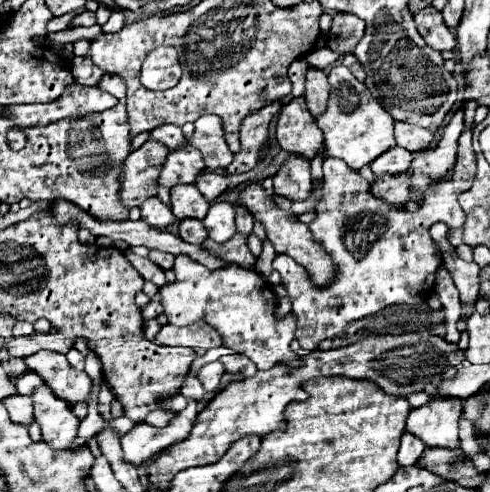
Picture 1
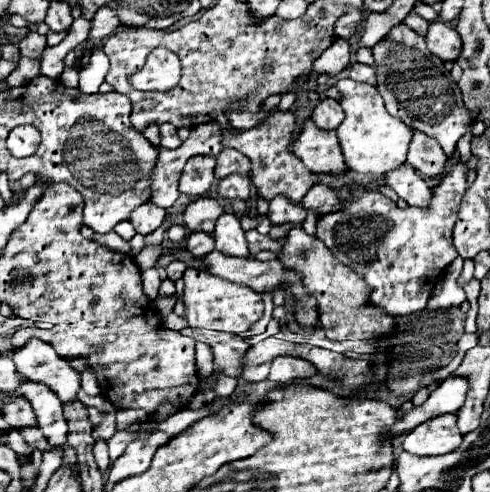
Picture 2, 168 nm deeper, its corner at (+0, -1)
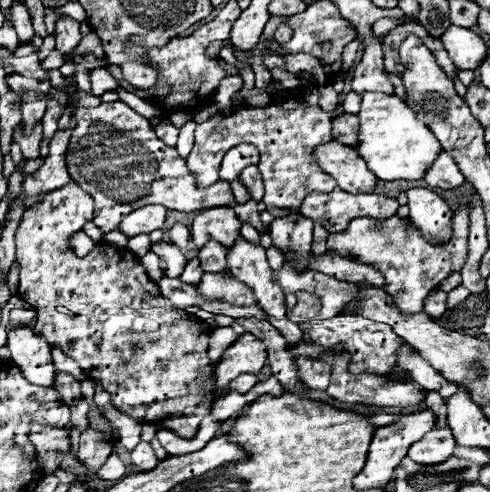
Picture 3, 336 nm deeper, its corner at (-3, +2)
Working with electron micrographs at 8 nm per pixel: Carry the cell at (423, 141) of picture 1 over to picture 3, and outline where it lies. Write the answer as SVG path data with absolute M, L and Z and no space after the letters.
M446 151L440 153L438 161L434 163L434 169L430 169L430 173L426 173L426 185L428 187L438 187L438 189L456 189L464 183L464 175L460 173L458 165L454 163L454 159L450 155L446 155Z

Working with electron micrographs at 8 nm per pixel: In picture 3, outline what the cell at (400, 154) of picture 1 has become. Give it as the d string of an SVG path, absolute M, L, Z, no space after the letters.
M416 187L408 189L410 221L432 245L442 245L452 237L452 211L448 203L432 189Z

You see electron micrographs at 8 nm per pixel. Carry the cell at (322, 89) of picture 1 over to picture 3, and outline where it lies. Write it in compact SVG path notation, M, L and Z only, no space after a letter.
M344 113L344 115L340 115L340 117L334 119L332 135L334 135L334 139L340 141L342 145L356 147L356 145L358 145L358 129L360 129L358 117Z

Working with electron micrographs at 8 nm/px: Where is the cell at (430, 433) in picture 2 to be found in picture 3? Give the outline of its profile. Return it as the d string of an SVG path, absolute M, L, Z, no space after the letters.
M450 427L444 429L432 429L422 437L422 441L414 443L408 451L408 457L418 465L436 465L450 457L450 451L454 451L454 437L450 433Z

